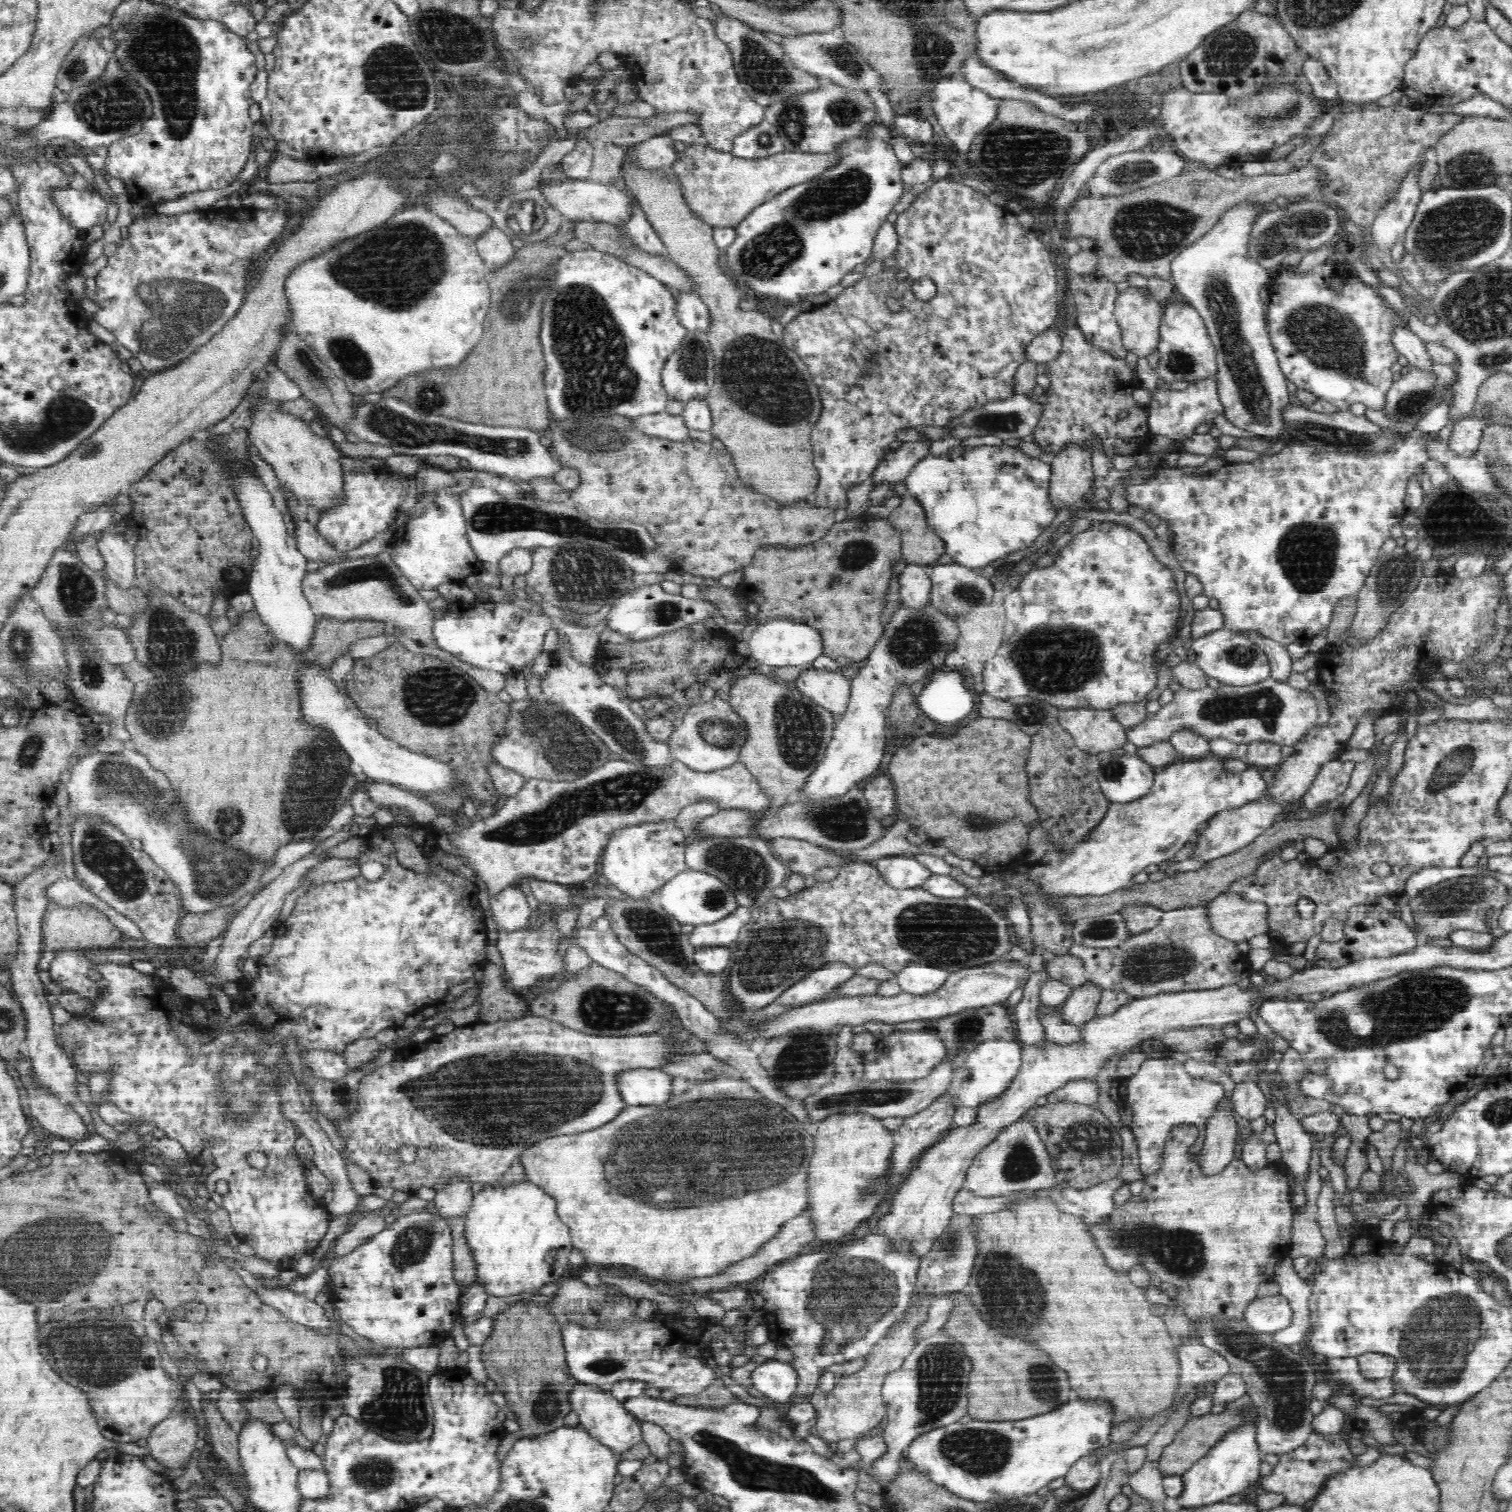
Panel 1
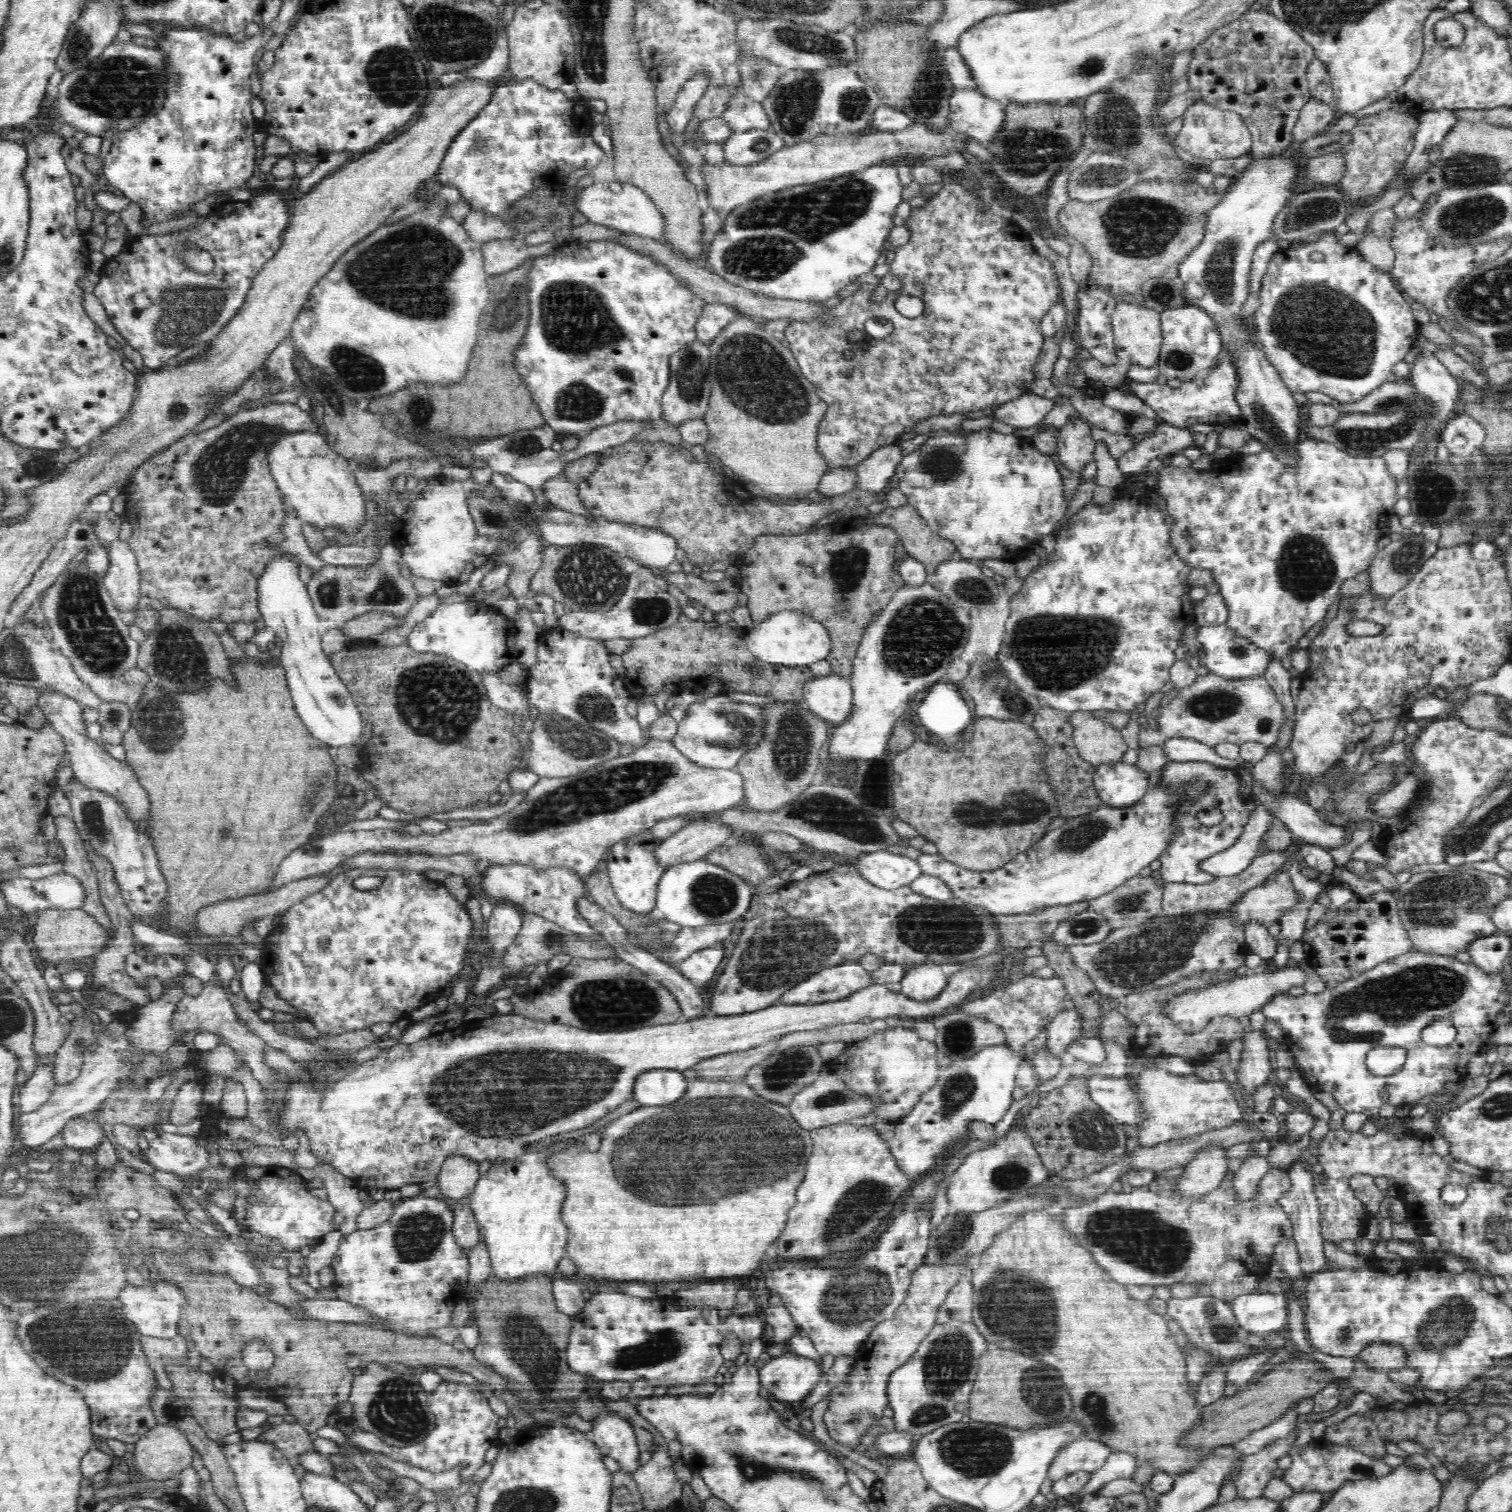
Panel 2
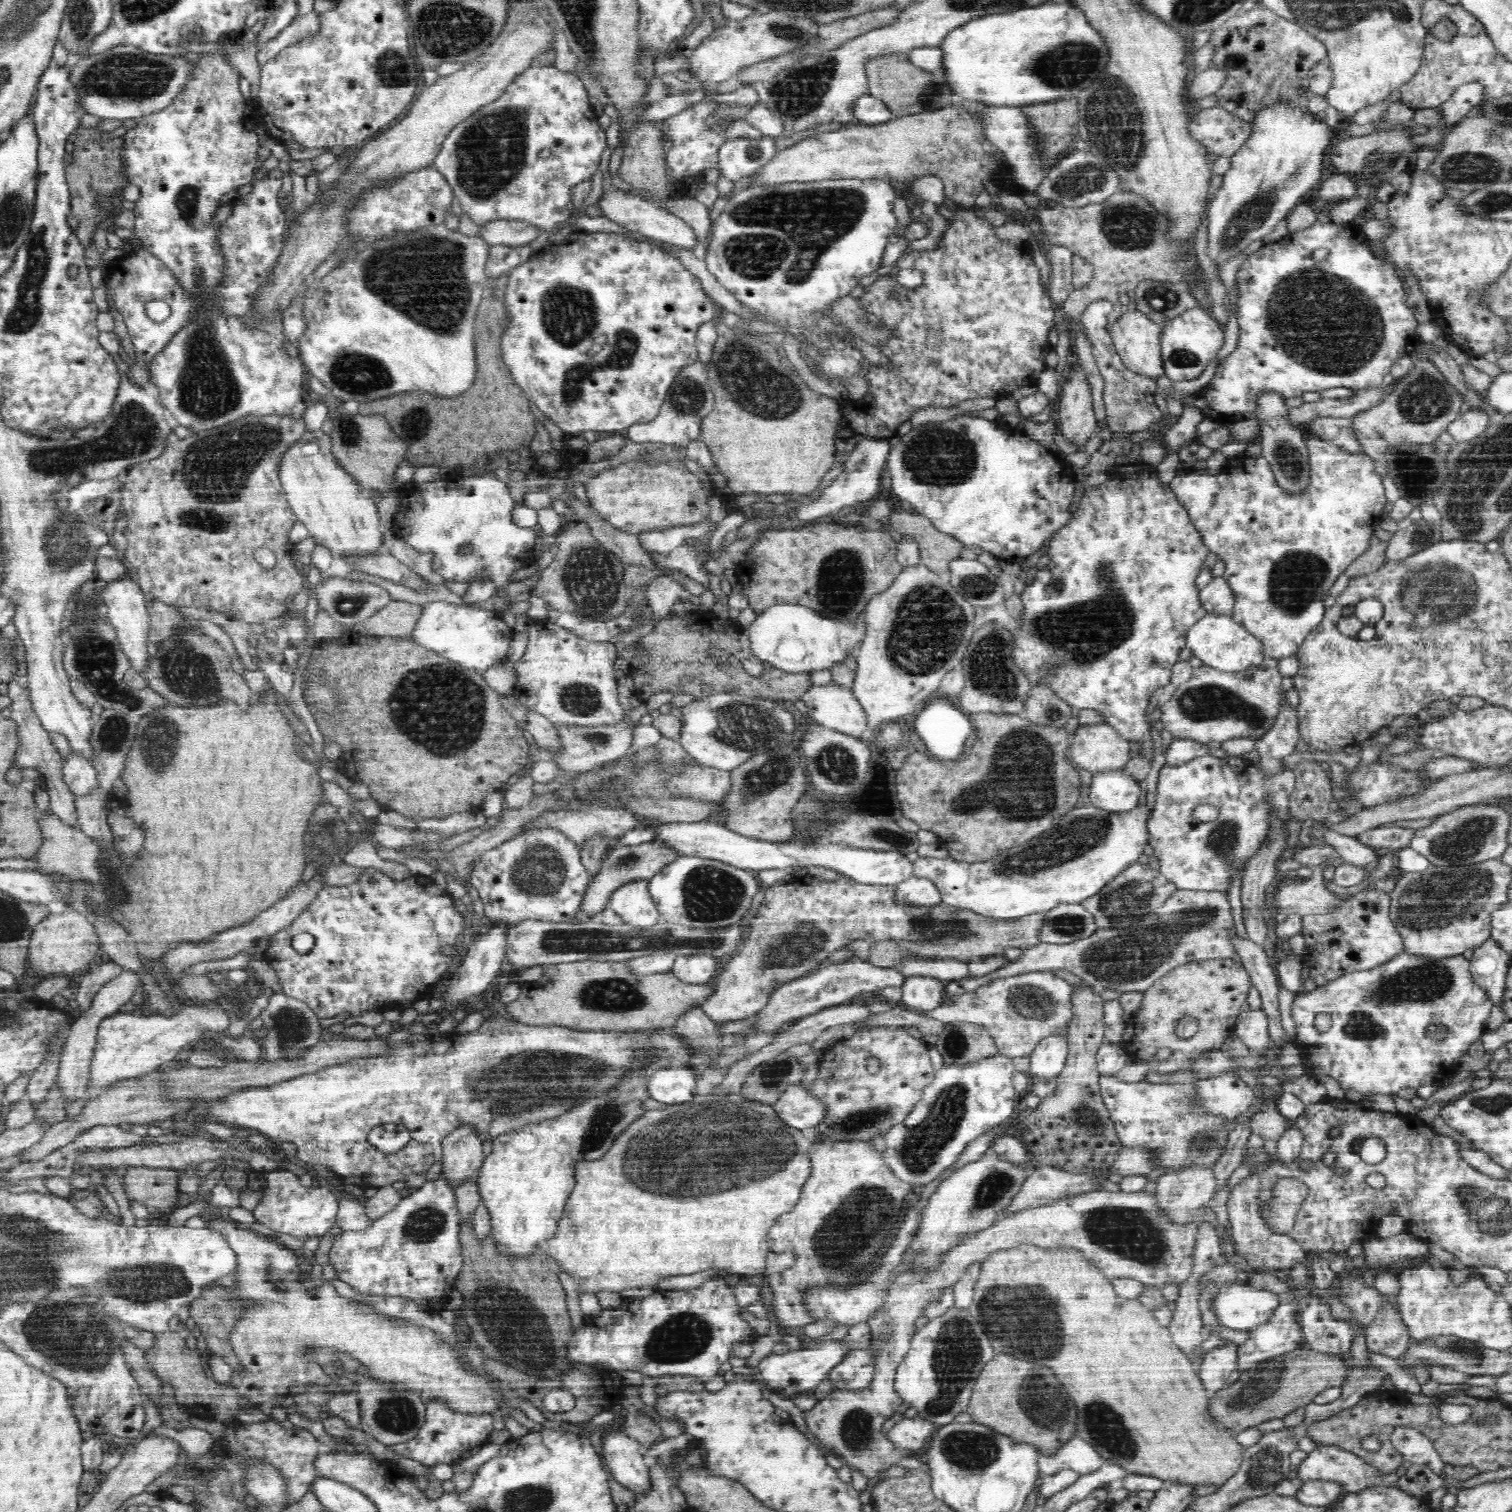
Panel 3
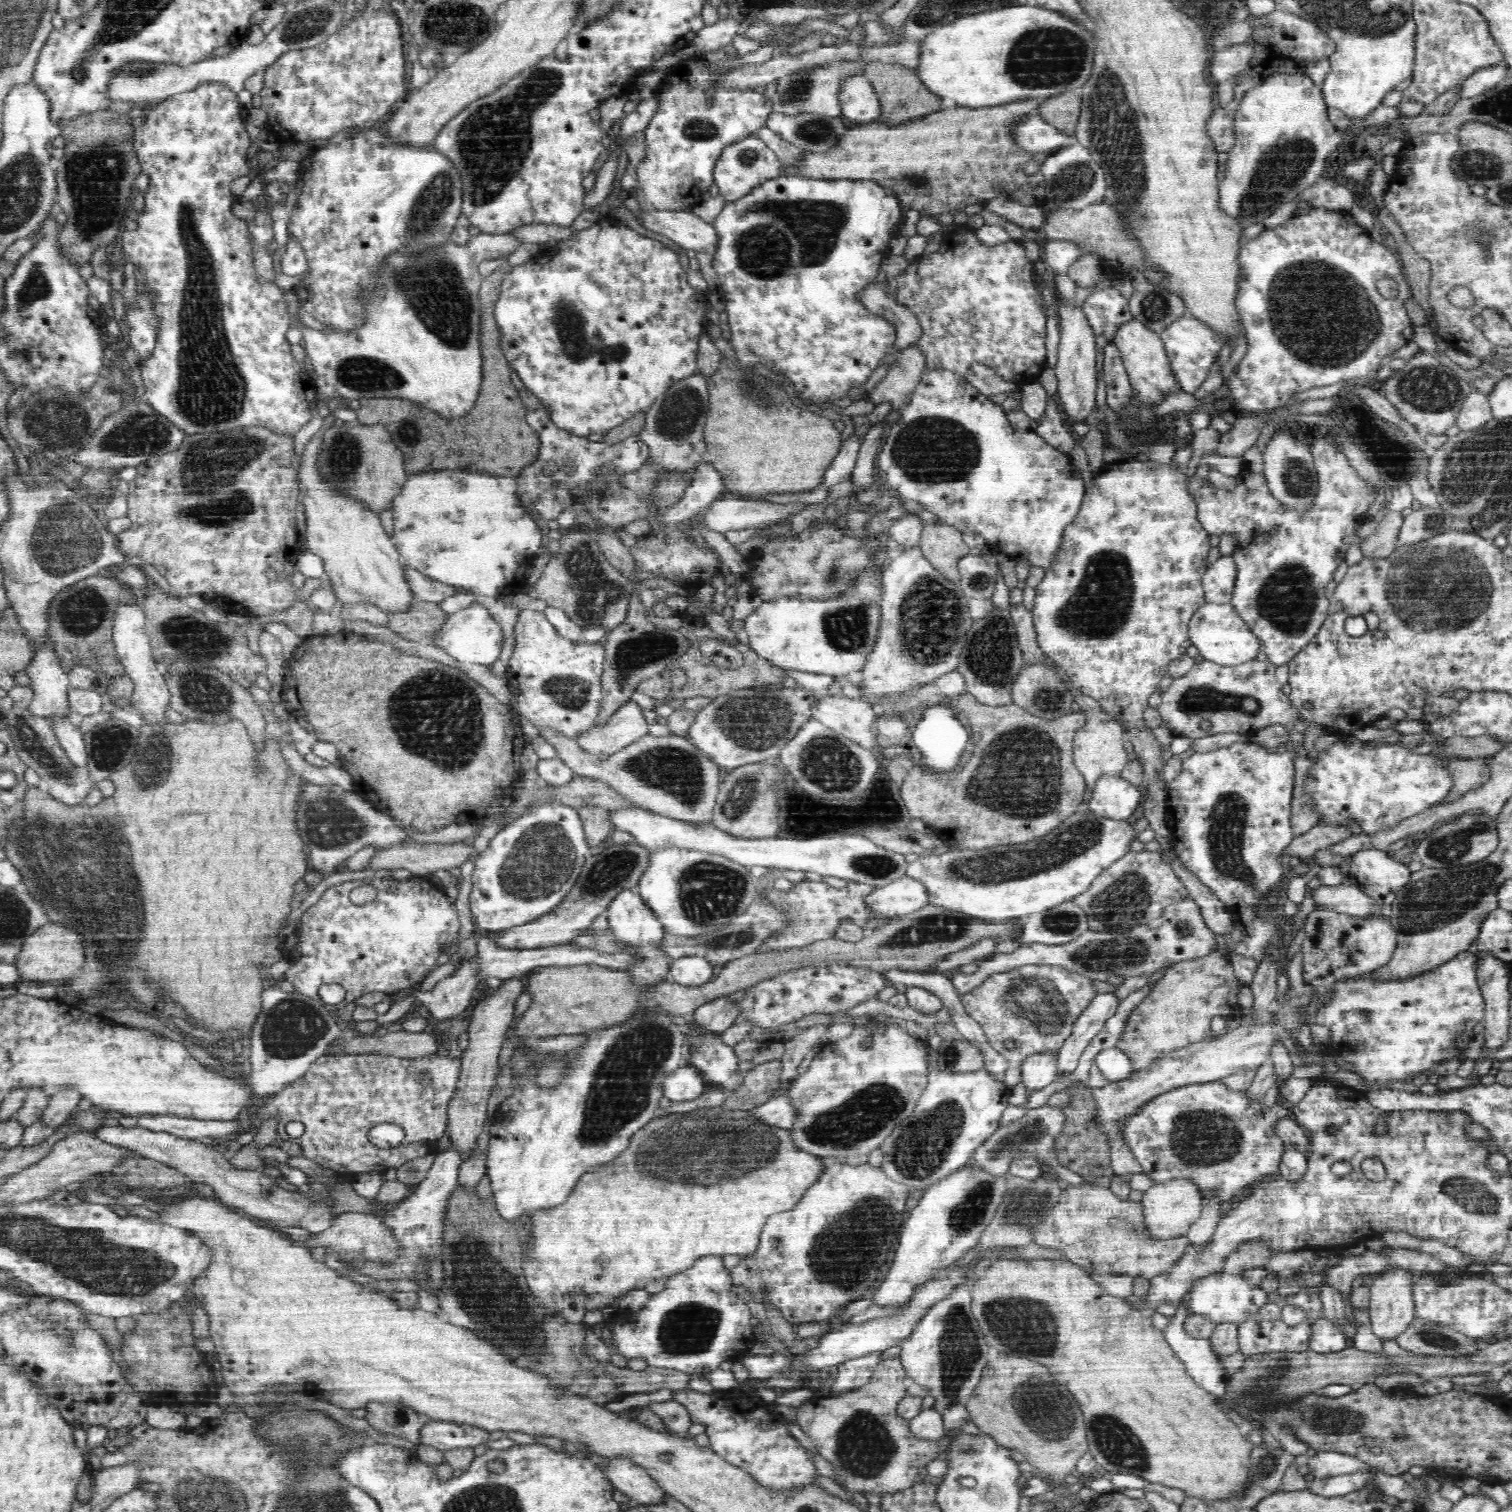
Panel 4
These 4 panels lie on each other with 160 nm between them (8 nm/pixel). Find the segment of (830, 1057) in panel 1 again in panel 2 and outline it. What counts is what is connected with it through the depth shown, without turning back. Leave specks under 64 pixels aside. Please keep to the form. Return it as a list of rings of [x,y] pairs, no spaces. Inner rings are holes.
[[[814,1045],[793,1046],[762,1060],[747,1072],[744,1080],[758,1096],[787,1106],[805,1086],[812,1084],[827,1069],[827,1062]]]

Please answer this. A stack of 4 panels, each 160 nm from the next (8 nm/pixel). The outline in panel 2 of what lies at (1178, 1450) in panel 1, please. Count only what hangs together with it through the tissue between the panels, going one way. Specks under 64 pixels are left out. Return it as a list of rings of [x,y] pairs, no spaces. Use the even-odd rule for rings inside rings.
[[[1290,1358],[1290,1362],[1282,1363],[1282,1366],[1274,1365],[1272,1372],[1268,1371],[1258,1384],[1252,1383],[1248,1390],[1239,1391],[1232,1398],[1220,1398],[1212,1404],[1201,1407],[1201,1426],[1194,1427],[1184,1439],[1181,1445],[1189,1448],[1210,1448],[1232,1445],[1235,1441],[1246,1438],[1252,1431],[1258,1431],[1268,1424],[1273,1423],[1278,1417],[1300,1402],[1302,1398],[1313,1397],[1318,1394],[1328,1382],[1332,1380],[1332,1374],[1324,1370],[1321,1362],[1308,1362],[1308,1358]]]

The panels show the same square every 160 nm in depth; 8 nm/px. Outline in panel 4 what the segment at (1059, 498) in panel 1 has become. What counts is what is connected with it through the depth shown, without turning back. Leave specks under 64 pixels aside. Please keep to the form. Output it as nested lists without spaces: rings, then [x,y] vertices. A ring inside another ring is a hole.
[[[1062,304],[1058,308],[1060,314],[1060,350],[1058,363],[1055,368],[1058,378],[1058,400],[1062,410],[1076,423],[1084,423],[1092,414],[1096,404],[1096,343],[1093,328],[1084,314],[1083,305]]]

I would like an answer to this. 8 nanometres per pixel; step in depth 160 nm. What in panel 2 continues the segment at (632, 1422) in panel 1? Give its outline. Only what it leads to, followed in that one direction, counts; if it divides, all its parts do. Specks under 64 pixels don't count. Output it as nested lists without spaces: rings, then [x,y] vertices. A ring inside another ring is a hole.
[[[602,1412],[592,1421],[592,1430],[587,1434],[587,1437],[597,1445],[603,1456],[610,1456],[620,1464],[620,1471],[626,1474],[633,1474],[641,1467],[637,1438],[633,1431],[631,1421],[624,1416],[614,1412]]]

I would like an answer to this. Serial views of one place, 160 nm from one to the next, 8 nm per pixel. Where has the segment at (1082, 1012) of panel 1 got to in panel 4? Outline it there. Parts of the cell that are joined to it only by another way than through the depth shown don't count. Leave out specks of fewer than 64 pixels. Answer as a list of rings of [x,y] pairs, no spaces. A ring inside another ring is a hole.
[[[1056,1054],[1030,1055],[1021,1064],[1022,1084],[1027,1090],[1038,1090],[1052,1084],[1058,1072]]]

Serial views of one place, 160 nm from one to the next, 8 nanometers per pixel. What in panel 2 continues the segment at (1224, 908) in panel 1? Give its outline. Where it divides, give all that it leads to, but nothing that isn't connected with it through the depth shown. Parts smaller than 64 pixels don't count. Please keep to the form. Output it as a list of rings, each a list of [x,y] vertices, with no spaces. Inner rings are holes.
[[[1278,870],[1272,877],[1272,883],[1258,885],[1246,891],[1236,906],[1232,908],[1233,916],[1237,917],[1237,924],[1248,924],[1248,920],[1255,920],[1258,924],[1266,927],[1272,926],[1274,921],[1278,921],[1284,914],[1293,912],[1295,904],[1299,901],[1299,896],[1294,890],[1288,871]]]

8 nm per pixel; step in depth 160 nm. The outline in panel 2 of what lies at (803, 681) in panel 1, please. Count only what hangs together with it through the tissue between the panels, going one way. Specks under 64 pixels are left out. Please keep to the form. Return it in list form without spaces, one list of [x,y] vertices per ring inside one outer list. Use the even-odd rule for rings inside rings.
[[[830,674],[809,680],[803,688],[803,703],[831,727],[848,722],[854,714],[851,681]]]

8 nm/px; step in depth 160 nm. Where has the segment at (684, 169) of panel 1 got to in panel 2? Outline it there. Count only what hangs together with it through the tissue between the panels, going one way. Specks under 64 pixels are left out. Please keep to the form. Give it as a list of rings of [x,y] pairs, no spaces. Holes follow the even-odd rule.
[[[910,124],[908,128],[902,128],[898,132],[886,132],[874,130],[874,134],[850,134],[850,136],[814,136],[812,140],[804,140],[800,144],[790,144],[762,162],[749,167],[730,166],[726,161],[721,166],[714,166],[706,159],[699,168],[705,185],[707,186],[707,201],[716,212],[722,214],[722,218],[746,204],[766,194],[778,192],[785,188],[798,186],[798,184],[810,184],[822,180],[833,179],[837,176],[849,175],[856,171],[864,171],[866,167],[872,167],[878,162],[888,162],[892,158],[914,158],[914,156],[938,156],[938,154],[952,154],[954,150],[964,150],[964,132],[956,138],[950,138],[948,134],[932,132],[934,128],[928,128],[925,124]]]

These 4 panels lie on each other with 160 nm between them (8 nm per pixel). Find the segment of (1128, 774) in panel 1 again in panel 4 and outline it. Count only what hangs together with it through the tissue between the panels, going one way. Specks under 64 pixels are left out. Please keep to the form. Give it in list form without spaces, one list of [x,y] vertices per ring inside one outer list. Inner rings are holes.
[[[1104,775],[1094,786],[1089,811],[1096,816],[1114,820],[1130,819],[1140,806],[1140,798],[1142,792],[1120,775]]]

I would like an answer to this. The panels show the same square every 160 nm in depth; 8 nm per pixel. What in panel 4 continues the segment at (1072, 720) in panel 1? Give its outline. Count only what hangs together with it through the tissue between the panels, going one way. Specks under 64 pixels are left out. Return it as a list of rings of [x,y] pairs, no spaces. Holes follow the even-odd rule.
[[[1024,605],[1009,606],[1010,616],[1016,625],[1017,639],[1022,651],[1022,659],[1027,664],[1034,664],[1034,660],[1042,660],[1043,653],[1037,642],[1037,634],[1033,625],[1031,612]],[[1061,667],[1054,668],[1054,671],[1060,675],[1060,679],[1072,696],[1074,701],[1080,705],[1080,711],[1085,713],[1087,722],[1084,727],[1081,727],[1073,740],[1073,763],[1076,769],[1082,774],[1083,779],[1086,782],[1087,788],[1094,790],[1098,780],[1102,776],[1117,776],[1121,775],[1124,771],[1126,764],[1128,764],[1128,758],[1126,750],[1124,750],[1124,731],[1122,725],[1118,723],[1114,718],[1110,717],[1110,714],[1104,713],[1104,710],[1098,705],[1098,701],[1094,700],[1090,696],[1086,696],[1080,692],[1080,689],[1073,685],[1073,681],[1061,670]]]

